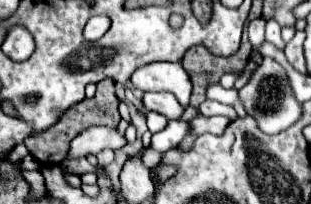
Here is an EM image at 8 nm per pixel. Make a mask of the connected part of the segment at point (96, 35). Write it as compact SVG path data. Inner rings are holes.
M94 16L86 24L83 30L83 36L86 39L100 39L110 27L108 17Z

